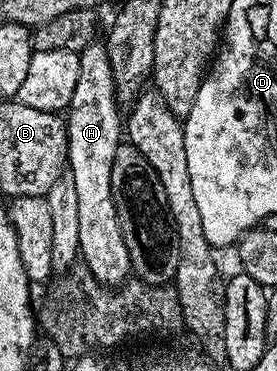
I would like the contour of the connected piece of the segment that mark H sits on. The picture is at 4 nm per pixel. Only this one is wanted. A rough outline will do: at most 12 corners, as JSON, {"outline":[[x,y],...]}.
{"outline":[[105,44],[78,54],[65,118],[81,264],[132,273],[112,199],[124,137]]}

